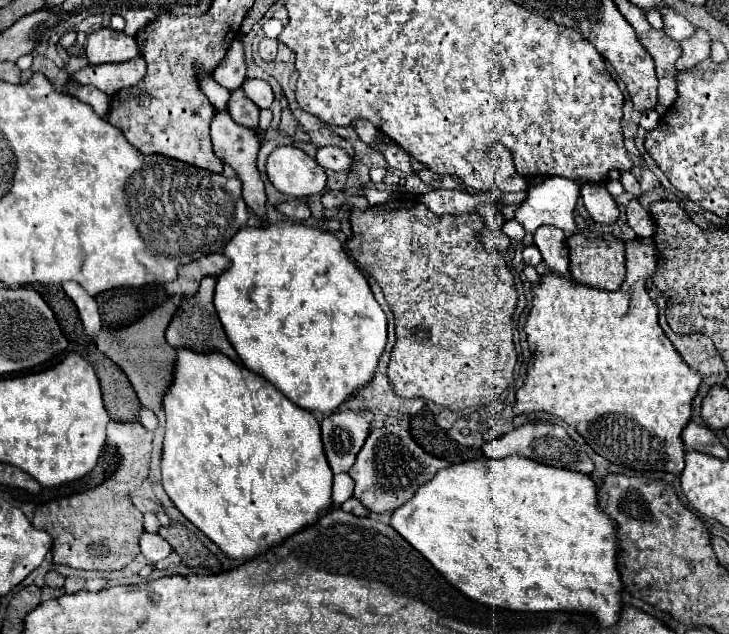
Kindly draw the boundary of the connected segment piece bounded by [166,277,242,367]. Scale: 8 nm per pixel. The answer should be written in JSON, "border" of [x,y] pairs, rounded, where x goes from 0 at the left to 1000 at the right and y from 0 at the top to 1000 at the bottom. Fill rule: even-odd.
{"border":[[[285,437],[277,443],[274,450],[274,459],[269,462],[269,468],[261,475],[261,468],[252,468],[250,472],[250,481],[241,494],[241,500],[236,503],[236,509],[230,513],[230,522],[228,522],[228,535],[230,541],[239,547],[239,550],[261,550],[261,554],[269,554],[269,557],[307,557],[310,563],[316,563],[324,576],[332,579],[332,569],[329,563],[324,560],[321,547],[316,544],[305,513],[302,513],[302,503],[296,500],[296,491],[294,491],[294,481],[291,481],[291,468],[294,468],[294,446],[296,446],[296,437]]]}

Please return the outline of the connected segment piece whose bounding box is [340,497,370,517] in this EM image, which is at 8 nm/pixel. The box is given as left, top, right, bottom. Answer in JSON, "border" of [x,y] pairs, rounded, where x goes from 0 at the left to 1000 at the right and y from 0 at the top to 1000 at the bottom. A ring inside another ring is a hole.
{"border":[[[480,784],[477,790],[472,790],[472,793],[466,797],[466,803],[469,803],[469,806],[477,806],[477,809],[486,809],[486,812],[491,812],[491,815],[508,812],[508,806],[505,806],[494,790],[488,790],[486,784]]]}

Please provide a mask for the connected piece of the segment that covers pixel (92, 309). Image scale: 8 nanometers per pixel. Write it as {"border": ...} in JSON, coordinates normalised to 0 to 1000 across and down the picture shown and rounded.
{"border":[[[91,443],[85,446],[91,465],[104,478],[110,503],[115,509],[115,519],[121,525],[121,532],[126,535],[126,541],[132,541],[132,528],[140,519],[140,506],[137,506],[137,494],[134,494],[134,481],[129,475],[129,468],[123,468],[107,446],[102,443]]]}

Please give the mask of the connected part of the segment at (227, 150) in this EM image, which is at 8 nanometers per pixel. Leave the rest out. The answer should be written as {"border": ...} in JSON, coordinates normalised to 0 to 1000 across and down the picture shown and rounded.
{"border":[[[296,178],[296,185],[291,188],[291,197],[288,197],[288,216],[291,216],[291,229],[294,229],[294,241],[310,257],[316,260],[332,292],[335,292],[335,317],[337,323],[354,336],[359,342],[359,349],[365,349],[365,336],[362,336],[362,320],[365,320],[365,304],[362,304],[362,289],[357,282],[357,273],[351,267],[351,251],[354,251],[354,238],[357,238],[357,219],[351,213],[351,207],[346,203],[337,203],[337,200],[329,200],[324,197],[324,191],[313,181],[313,178]]]}

